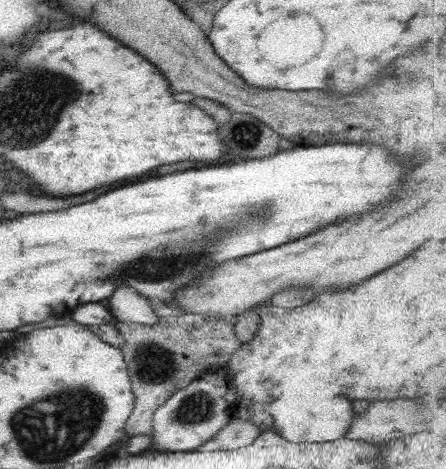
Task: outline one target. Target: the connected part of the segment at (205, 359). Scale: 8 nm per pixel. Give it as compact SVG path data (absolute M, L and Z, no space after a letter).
M185 312L178 316L160 317L152 326L113 322L124 341L119 350L126 364L130 389L134 396L133 409L124 426L126 437L149 435L152 413L165 400L209 370L224 368L228 359L241 346L241 342L236 339L223 317L222 314L203 316Z

